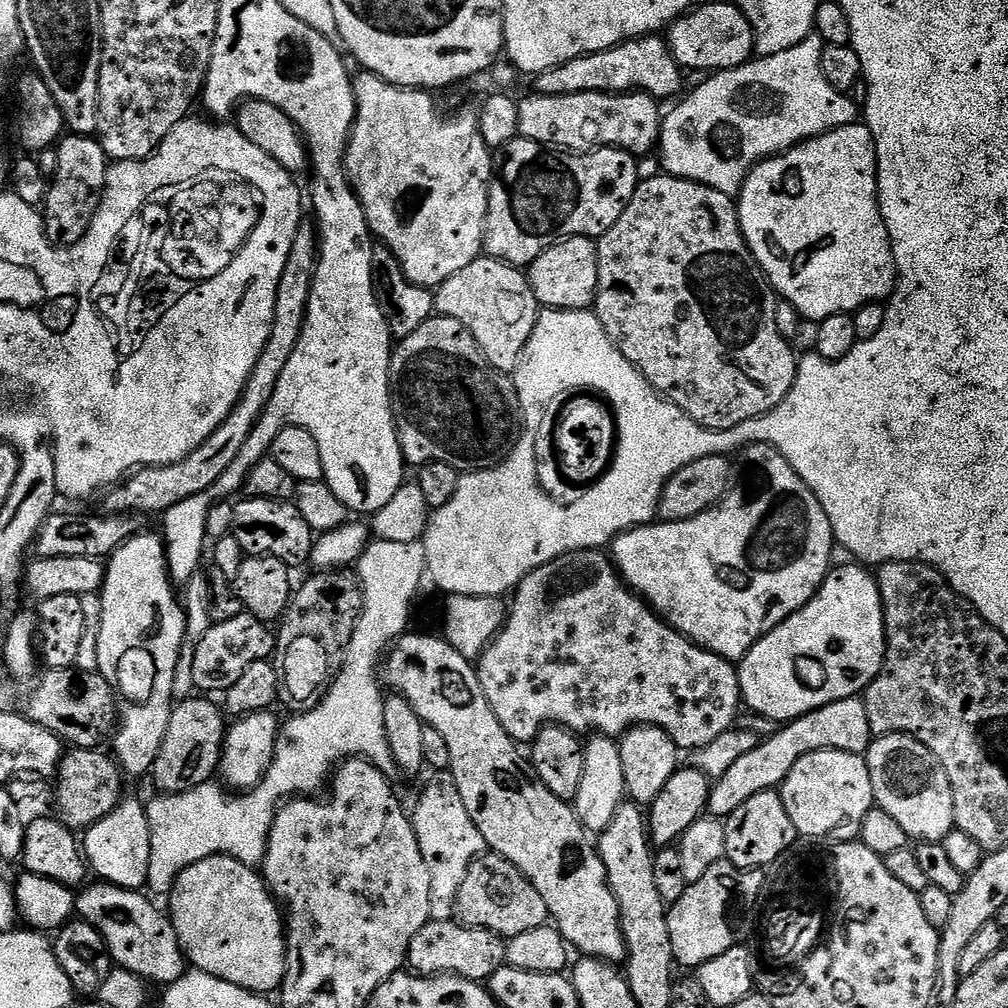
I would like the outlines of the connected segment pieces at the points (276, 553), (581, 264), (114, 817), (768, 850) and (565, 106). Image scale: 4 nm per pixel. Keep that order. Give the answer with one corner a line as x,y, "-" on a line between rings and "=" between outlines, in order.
241,499
234,510
234,526
231,536
238,538
238,546
248,556
269,556
278,558
289,569
297,570
312,559
314,533
312,527
302,518
295,503
286,500
=
570,236
567,240
551,244
542,254
538,254
538,258
533,264
527,265
526,275
536,295
536,301
545,309
557,308
563,312
583,312
591,309
595,305
598,290
596,240
587,236
=
124,798
112,813
94,822
82,836
84,859
101,881
123,888
143,889
150,874
150,822
143,803
=
776,790
754,794
754,798
742,802
742,806
738,806
738,810
726,818
724,829
726,858
739,868
767,869
767,864
775,865
798,840
794,822
790,822
790,814
786,814
786,806
=
579,92
565,96
531,94
519,101
520,136
553,150
573,154
595,152
598,148
620,148
643,158
657,147
662,123
661,105
644,92

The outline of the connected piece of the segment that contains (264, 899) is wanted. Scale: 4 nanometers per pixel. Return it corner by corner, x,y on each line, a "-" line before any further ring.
211,856
202,862
194,862
194,866
187,868
186,871
176,879
176,887
173,888
170,893
170,901
171,900
172,908
170,907
170,919
174,930
178,934
180,949
184,951
185,961
187,961
195,971
214,974
214,978
222,978
222,982
234,982
234,986
242,986
246,991
255,992
257,994
275,993
280,985
284,983
284,975
286,974
286,966
288,965
286,916
276,897
269,892
263,875
261,875
253,865
238,862
232,856

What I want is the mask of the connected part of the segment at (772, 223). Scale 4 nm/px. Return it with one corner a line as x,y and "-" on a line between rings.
857,122
847,124
841,128
835,128
829,132
823,132
812,140
806,140
803,144
797,144
779,156
769,156
752,169
752,173
744,179
744,185
738,193
738,211
740,214
740,229
746,238
748,248
754,254
758,266
764,271
764,276
772,285
773,292
779,299
790,302
799,310
801,317
805,320
817,322
830,318
831,316
843,316
845,314
856,314
859,308
872,304
875,300
887,301
891,296
893,288
896,287
896,259
892,253
890,234
886,234
886,222
882,218
880,203
876,200
878,194
878,182
876,181
876,147
874,138
870,134
867,124

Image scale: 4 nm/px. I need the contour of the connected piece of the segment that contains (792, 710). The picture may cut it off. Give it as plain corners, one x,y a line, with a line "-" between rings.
848,562
841,568
833,567
824,579
824,587
816,597
802,606
786,622
763,636
743,660
739,661
740,699
747,711
781,722
791,722
810,714
830,702
860,696
880,676
884,655
888,653
888,639
884,625
882,594
875,575
867,567

